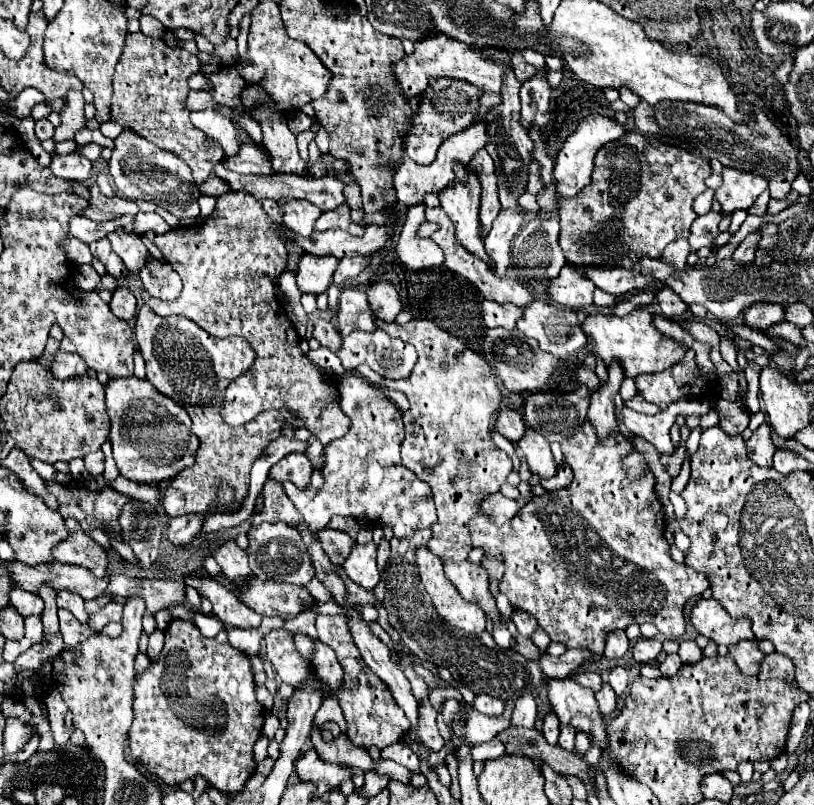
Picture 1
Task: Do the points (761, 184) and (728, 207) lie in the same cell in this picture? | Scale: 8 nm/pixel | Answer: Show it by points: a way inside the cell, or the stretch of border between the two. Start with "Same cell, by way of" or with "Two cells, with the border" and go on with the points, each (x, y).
Same cell, by way of (744, 192)

